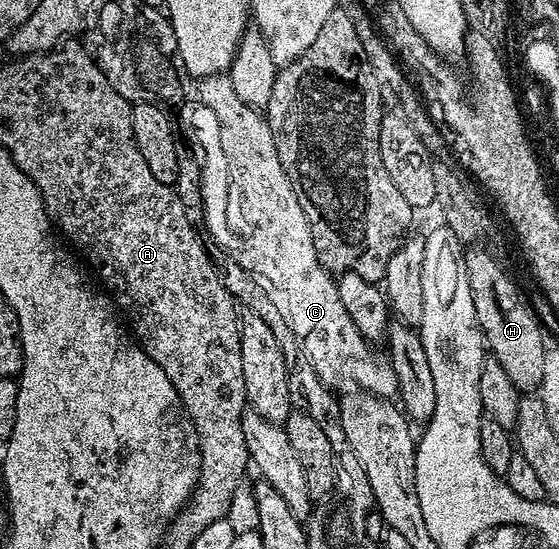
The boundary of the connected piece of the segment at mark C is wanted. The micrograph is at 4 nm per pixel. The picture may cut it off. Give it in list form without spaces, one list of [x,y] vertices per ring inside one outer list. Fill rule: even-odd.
[[[239,102],[236,108],[215,108],[217,122],[220,123],[221,147],[227,148],[228,174],[230,187],[239,184],[239,188],[247,188],[247,220],[251,220],[253,234],[251,242],[245,246],[247,260],[246,271],[252,277],[267,276],[267,284],[271,287],[271,296],[275,299],[275,308],[283,319],[283,324],[299,339],[303,347],[306,363],[311,364],[320,382],[326,386],[332,386],[344,376],[356,389],[370,393],[372,396],[391,398],[398,393],[397,378],[393,374],[390,363],[382,355],[371,352],[372,345],[359,332],[354,320],[349,318],[345,306],[338,297],[337,280],[332,273],[323,267],[323,263],[317,258],[317,250],[313,246],[313,234],[307,226],[305,210],[301,210],[301,202],[295,193],[295,187],[291,179],[285,174],[285,170],[279,161],[279,155],[273,142],[273,134],[269,130],[264,113],[258,108],[248,107],[246,103]]]

